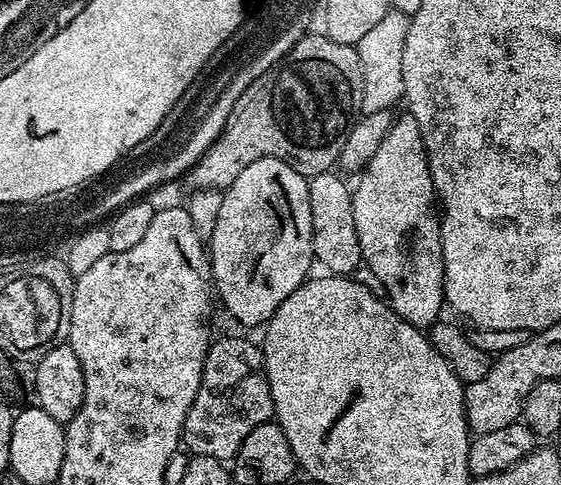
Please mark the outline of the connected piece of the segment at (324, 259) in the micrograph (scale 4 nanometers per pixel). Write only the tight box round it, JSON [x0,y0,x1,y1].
[308,170,361,276]

